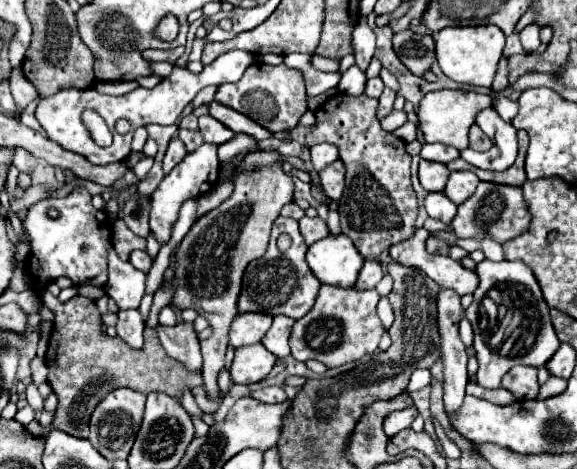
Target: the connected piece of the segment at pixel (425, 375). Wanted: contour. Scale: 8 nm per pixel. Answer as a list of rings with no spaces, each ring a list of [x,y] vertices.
[[[416,369],[410,377],[409,384],[407,386],[408,392],[420,390],[423,387],[431,383],[431,373],[429,369]]]

